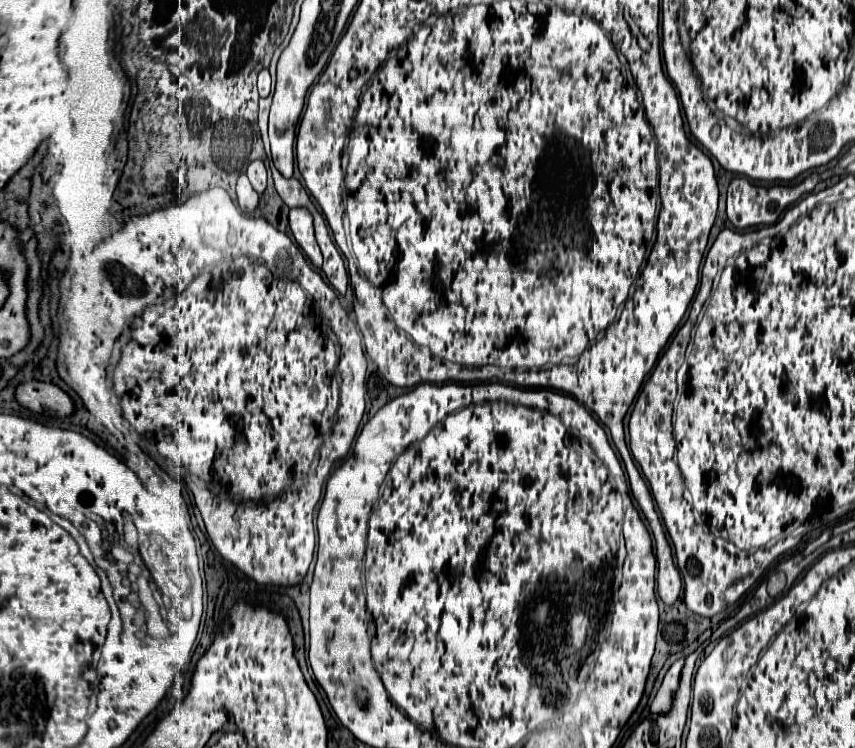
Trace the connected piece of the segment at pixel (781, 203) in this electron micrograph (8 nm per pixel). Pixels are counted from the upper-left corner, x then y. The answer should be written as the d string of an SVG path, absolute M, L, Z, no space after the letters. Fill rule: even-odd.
M809 174L805 180L801 180L799 184L795 186L783 186L783 184L777 184L777 186L755 186L751 184L747 178L733 178L731 184L729 184L729 190L727 190L727 218L731 220L731 224L735 228L753 228L753 226L769 226L769 224L775 224L781 214L785 212L785 208L793 202L797 202L803 194L809 194L819 182L819 176L817 174Z

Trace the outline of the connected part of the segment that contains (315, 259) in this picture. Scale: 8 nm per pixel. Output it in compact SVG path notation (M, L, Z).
M291 208L291 212L289 212L289 228L291 228L291 232L293 232L299 248L319 268L323 264L323 256L319 254L319 246L315 242L311 212L307 208Z

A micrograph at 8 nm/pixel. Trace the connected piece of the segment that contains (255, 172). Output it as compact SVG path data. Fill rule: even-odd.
M253 160L253 162L249 162L245 174L247 174L251 186L253 186L259 194L263 194L265 186L267 186L267 170L265 170L263 160Z

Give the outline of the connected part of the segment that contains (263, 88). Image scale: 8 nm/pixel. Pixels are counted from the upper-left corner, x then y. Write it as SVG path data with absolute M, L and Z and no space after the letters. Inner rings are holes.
M262 69L258 74L258 93L261 98L266 98L271 93L272 80L268 69Z

